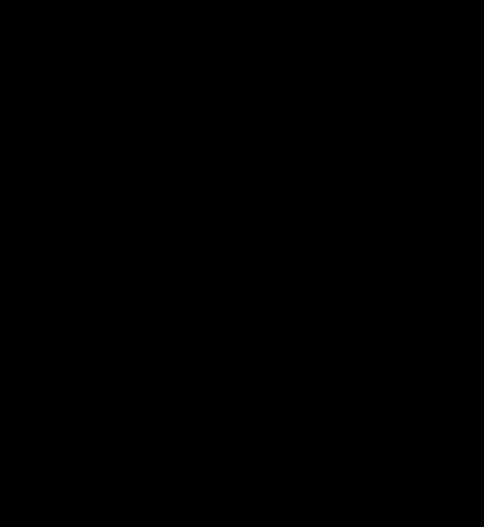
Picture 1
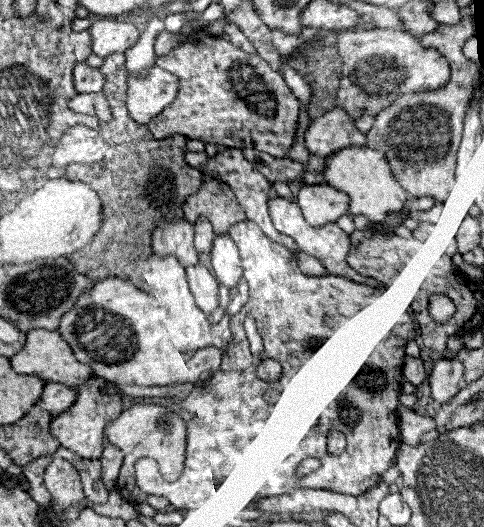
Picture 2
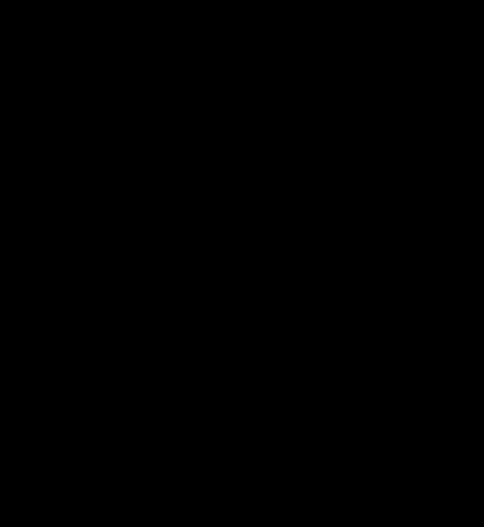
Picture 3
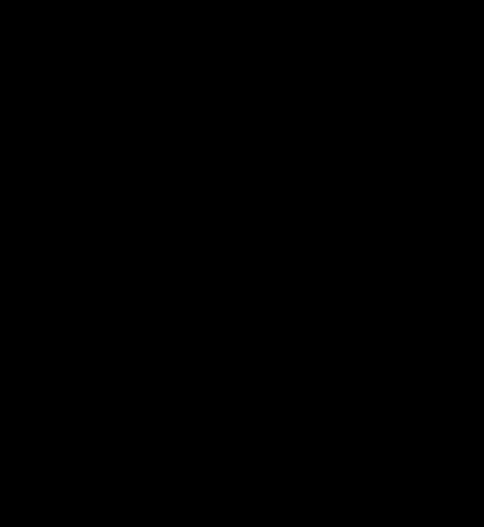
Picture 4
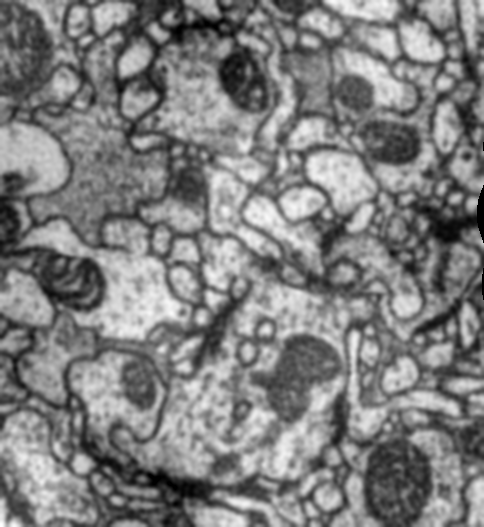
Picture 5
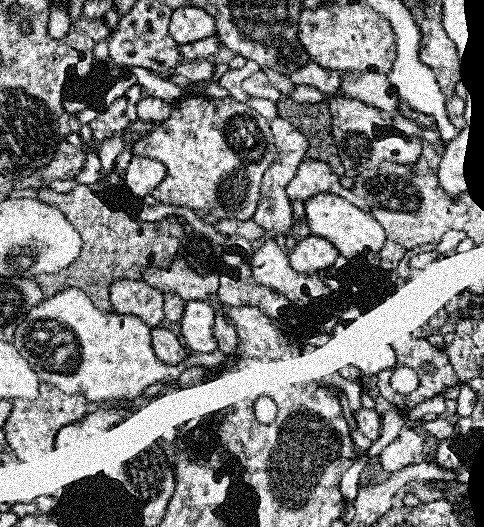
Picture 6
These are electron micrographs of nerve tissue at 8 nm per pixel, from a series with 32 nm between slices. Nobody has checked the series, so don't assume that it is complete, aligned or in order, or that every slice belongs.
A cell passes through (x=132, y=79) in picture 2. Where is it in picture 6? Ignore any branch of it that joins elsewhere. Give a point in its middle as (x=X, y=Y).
(x=144, y=175)

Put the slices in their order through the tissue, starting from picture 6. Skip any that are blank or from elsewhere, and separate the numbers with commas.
6, 5, 2

